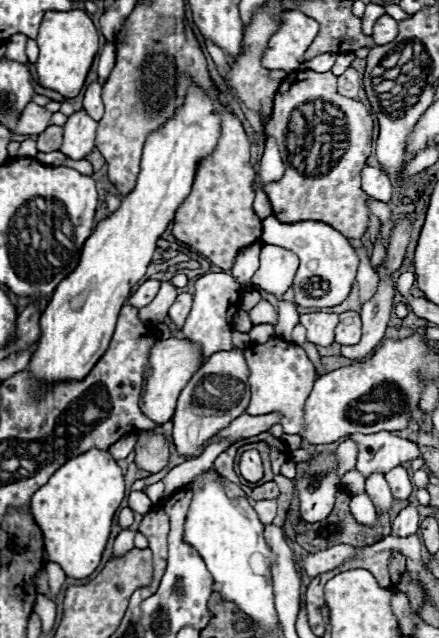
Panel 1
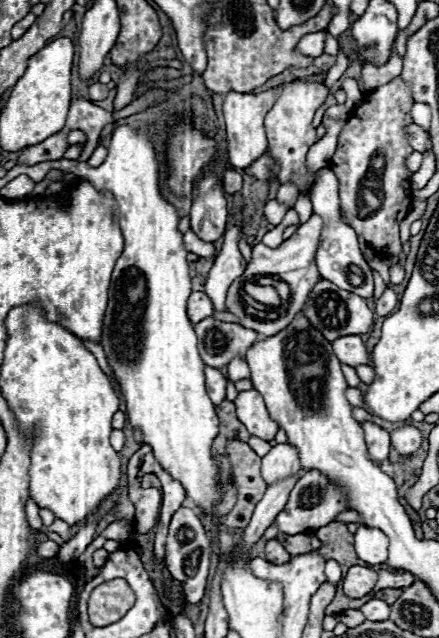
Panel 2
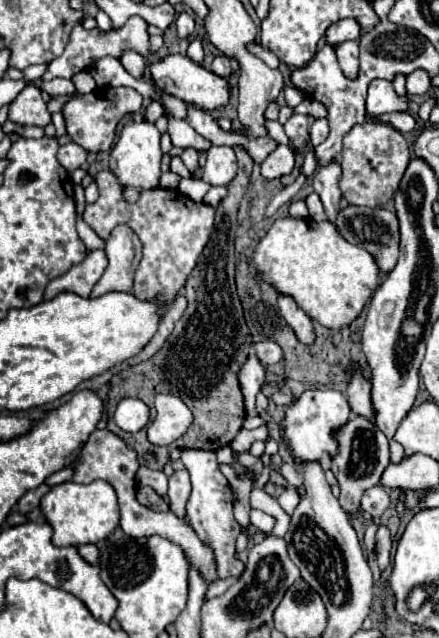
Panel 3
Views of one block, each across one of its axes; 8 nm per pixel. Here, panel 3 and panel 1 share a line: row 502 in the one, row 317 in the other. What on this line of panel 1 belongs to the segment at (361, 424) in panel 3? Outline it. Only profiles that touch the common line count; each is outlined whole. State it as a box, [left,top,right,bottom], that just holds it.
[336,312,362,346]

